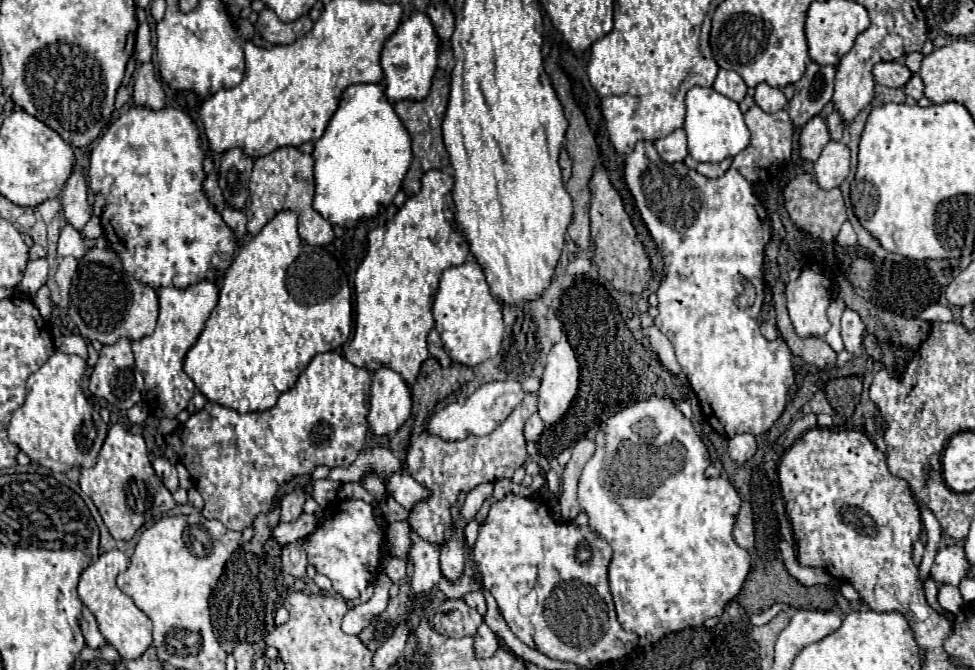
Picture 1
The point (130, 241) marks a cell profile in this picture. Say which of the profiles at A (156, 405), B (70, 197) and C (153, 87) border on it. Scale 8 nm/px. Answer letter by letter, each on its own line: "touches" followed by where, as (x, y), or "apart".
A: touches (189, 286)
B: touches (86, 179)
C: touches (148, 107)

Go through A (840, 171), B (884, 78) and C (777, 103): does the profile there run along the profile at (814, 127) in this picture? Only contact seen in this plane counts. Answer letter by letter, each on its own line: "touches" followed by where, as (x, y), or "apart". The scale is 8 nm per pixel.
A: touches (821, 152)
B: apart
C: apart

